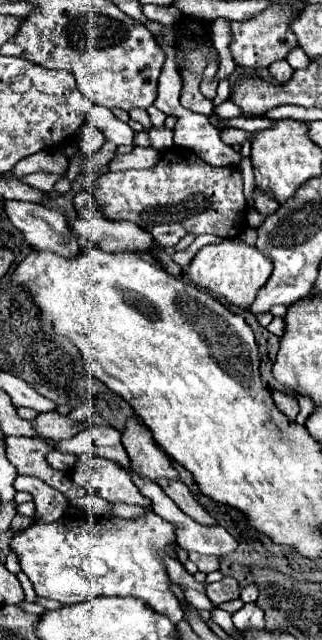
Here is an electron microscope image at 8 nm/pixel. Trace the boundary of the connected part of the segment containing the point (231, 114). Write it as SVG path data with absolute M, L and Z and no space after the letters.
M225 100L223 104L213 108L213 114L219 116L219 118L235 118L235 116L241 116L241 110L231 100Z

